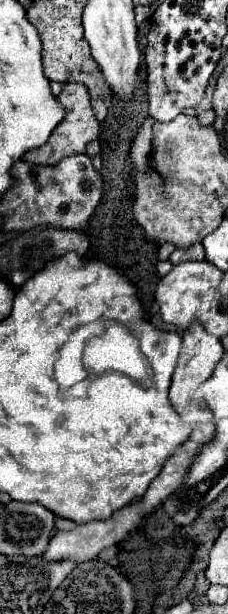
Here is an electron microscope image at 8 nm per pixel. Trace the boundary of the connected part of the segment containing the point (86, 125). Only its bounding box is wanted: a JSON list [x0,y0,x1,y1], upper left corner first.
[24,84,100,166]

